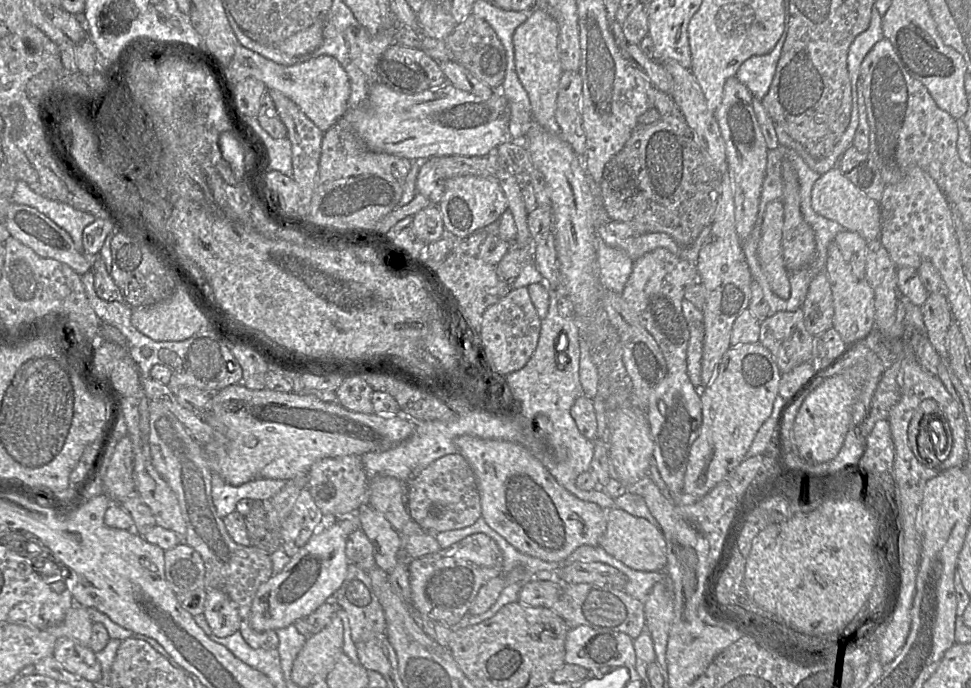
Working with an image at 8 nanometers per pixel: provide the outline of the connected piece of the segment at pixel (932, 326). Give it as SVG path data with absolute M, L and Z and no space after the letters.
M940 291L931 293L920 309L926 327L926 337L936 352L945 357L946 335L952 322L948 299Z

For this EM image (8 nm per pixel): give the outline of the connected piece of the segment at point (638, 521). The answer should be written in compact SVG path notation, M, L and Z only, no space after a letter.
M618 507L606 510L605 530L599 545L626 566L639 571L664 571L667 564L666 541L658 526Z

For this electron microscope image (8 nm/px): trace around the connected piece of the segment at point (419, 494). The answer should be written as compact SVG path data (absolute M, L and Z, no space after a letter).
M459 453L445 455L407 482L407 510L411 519L425 532L437 534L462 529L481 516L480 496L473 469Z

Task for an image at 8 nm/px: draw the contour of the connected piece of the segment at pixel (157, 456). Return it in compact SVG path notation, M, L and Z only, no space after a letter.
M149 400L148 412L151 463L177 497L186 524L183 542L194 548L203 559L205 587L224 592L236 603L242 619L238 632L241 632L250 647L276 649L279 642L277 631L259 632L249 623L252 602L258 588L274 575L270 555L257 548L237 544L229 535L223 518L218 515L213 503L213 472L207 466L201 445L194 440L184 425L166 407L154 400Z

